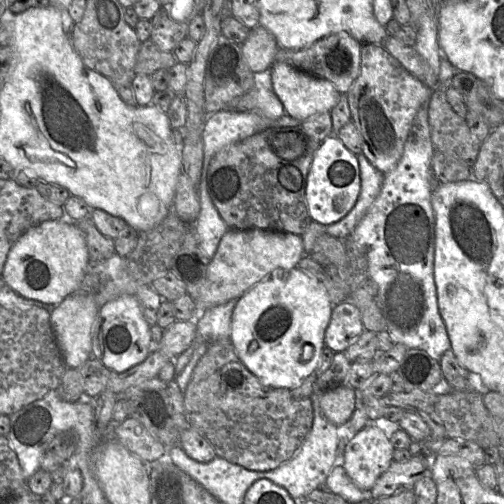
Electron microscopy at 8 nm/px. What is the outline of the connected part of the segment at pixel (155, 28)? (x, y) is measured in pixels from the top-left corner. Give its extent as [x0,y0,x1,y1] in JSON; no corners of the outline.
[151,7,188,52]

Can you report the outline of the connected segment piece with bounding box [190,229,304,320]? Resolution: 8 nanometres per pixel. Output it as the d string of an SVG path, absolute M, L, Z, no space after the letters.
M229 229L209 262L200 293L195 299L195 317L190 320L198 320L211 307L237 300L275 269L290 270L297 267L303 255L300 235L275 230Z

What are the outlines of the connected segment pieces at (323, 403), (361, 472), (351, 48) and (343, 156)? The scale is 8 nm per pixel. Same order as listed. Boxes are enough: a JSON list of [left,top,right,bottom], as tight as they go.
[[319,385,357,427],[342,423,393,490],[275,32,362,94],[305,135,360,225]]

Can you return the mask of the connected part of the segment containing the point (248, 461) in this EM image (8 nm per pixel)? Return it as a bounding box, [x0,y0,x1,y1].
[184,340,314,471]

